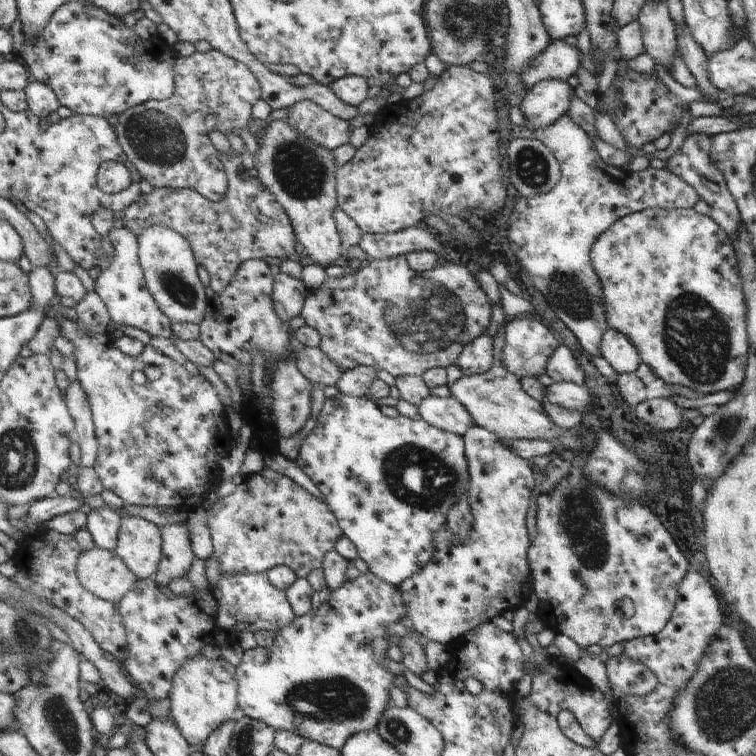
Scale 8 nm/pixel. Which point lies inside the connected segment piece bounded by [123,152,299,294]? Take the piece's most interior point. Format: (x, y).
(249, 223)

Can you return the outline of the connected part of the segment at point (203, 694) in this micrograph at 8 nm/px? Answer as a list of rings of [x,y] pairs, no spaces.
[[[191,660],[179,668],[175,676],[175,686],[171,694],[171,716],[177,722],[179,730],[191,742],[195,750],[201,750],[209,736],[215,730],[225,726],[227,722],[237,722],[245,716],[239,706],[239,684],[237,684],[237,668],[231,666],[227,660]]]

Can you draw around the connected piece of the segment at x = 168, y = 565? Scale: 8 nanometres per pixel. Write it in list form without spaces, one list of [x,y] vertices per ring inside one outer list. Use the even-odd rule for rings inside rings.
[[[189,520],[181,524],[171,524],[171,526],[159,526],[163,534],[163,558],[161,558],[161,570],[153,578],[157,584],[169,584],[171,580],[185,576],[189,568],[193,566],[195,548],[193,548],[193,538],[191,538],[191,524]]]

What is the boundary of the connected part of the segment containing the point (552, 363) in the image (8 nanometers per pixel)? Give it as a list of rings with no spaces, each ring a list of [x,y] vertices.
[[[559,344],[555,352],[549,356],[547,376],[555,382],[571,382],[577,386],[583,386],[583,380],[585,380],[581,366],[575,362],[569,348],[563,344]]]

